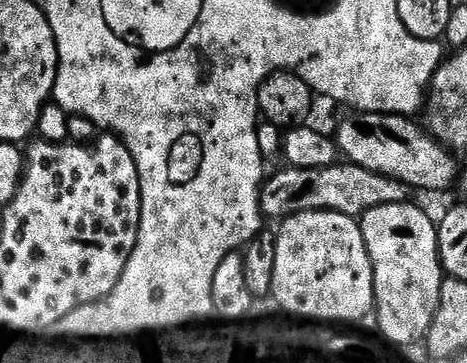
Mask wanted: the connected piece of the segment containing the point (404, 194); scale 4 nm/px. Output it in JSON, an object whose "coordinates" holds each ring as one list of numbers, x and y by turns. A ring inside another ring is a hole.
{"coordinates":[[339,163,315,169,282,167,279,173,265,178,262,183,262,211,267,218,285,219,301,213,339,213,360,219,372,207,384,207,392,203,406,203,411,200,410,186,368,171,368,167]]}

